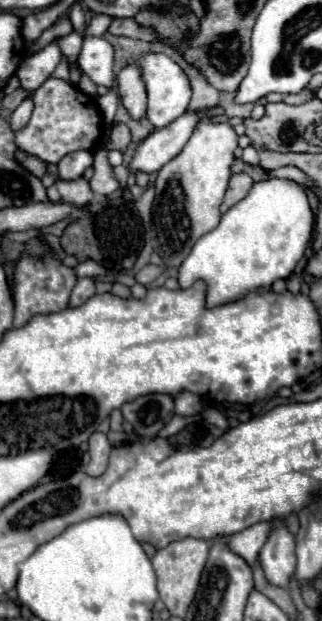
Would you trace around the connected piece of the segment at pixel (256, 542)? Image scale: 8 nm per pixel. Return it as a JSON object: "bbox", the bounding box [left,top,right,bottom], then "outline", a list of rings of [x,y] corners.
{"bbox":[220,522,270,566],"outline":[[[258,522],[232,536],[222,536],[220,540],[224,540],[236,554],[240,554],[252,566],[254,560],[258,558],[260,548],[264,546],[264,542],[268,538],[268,530],[270,530],[270,522]]]}

